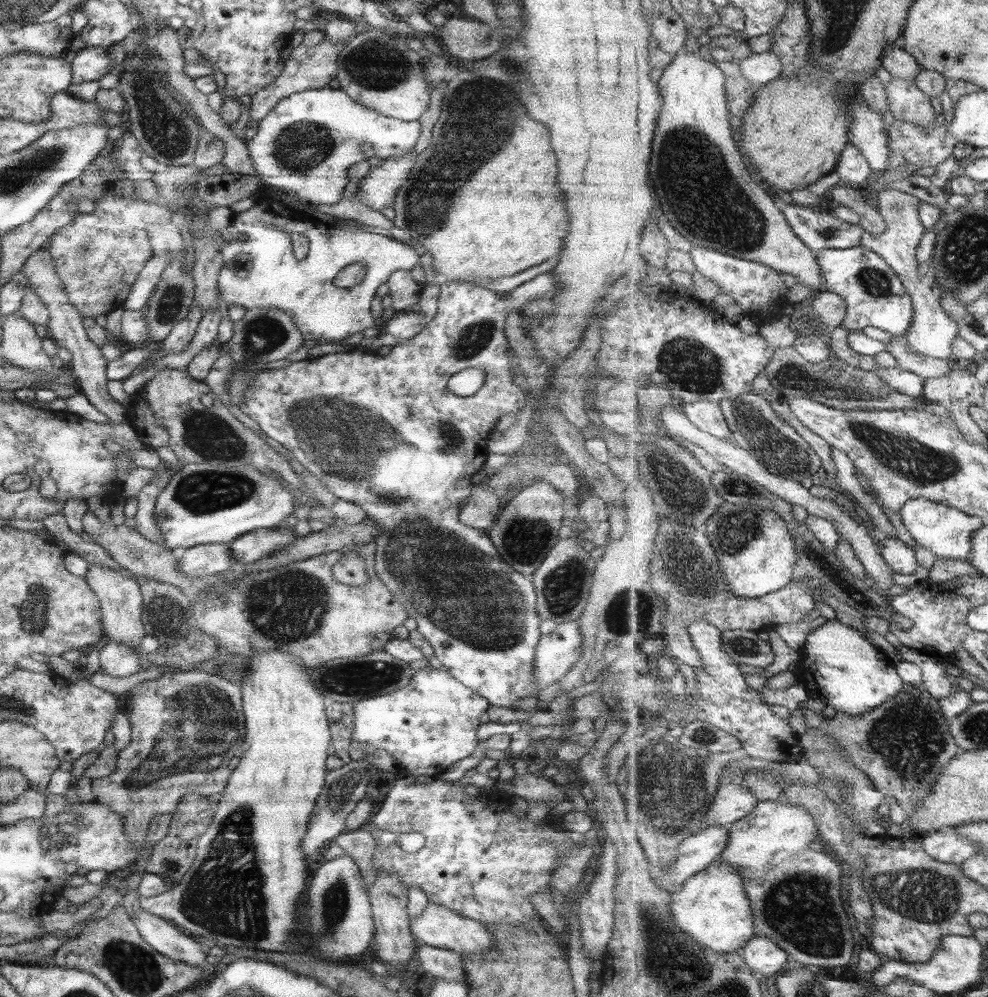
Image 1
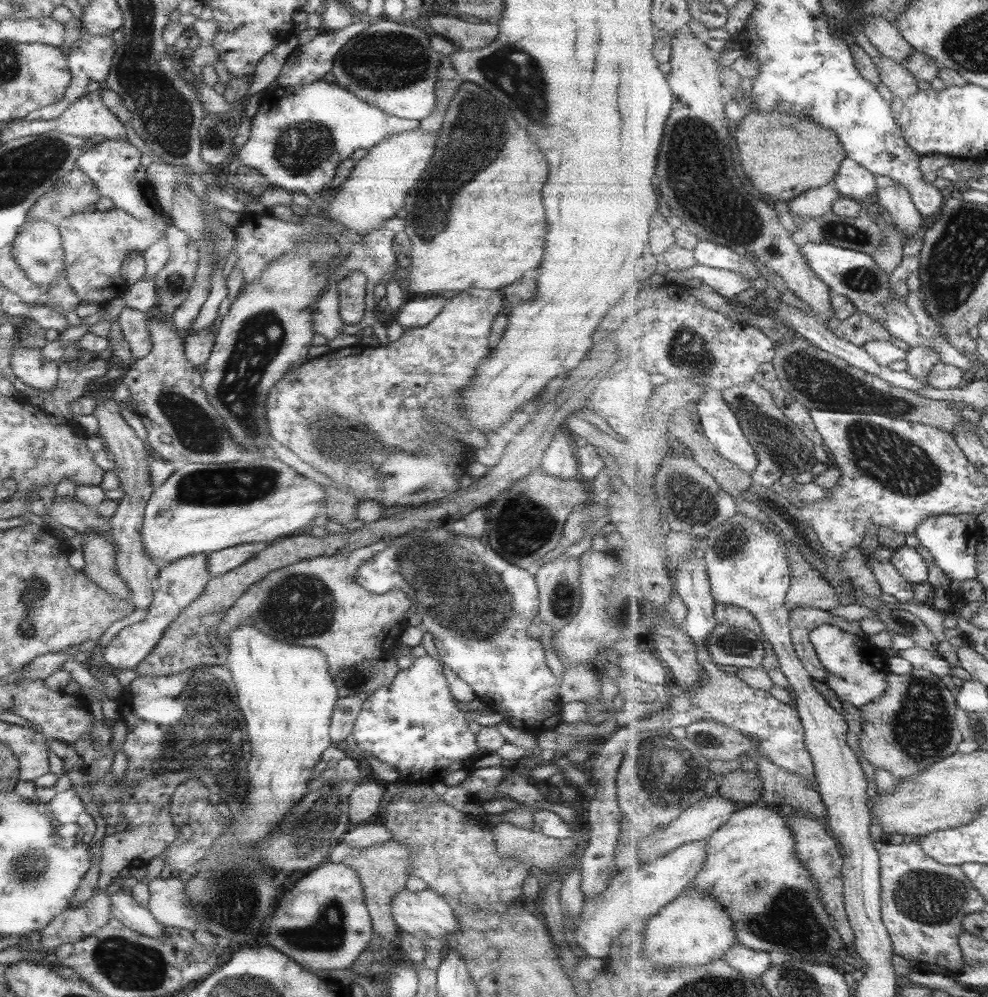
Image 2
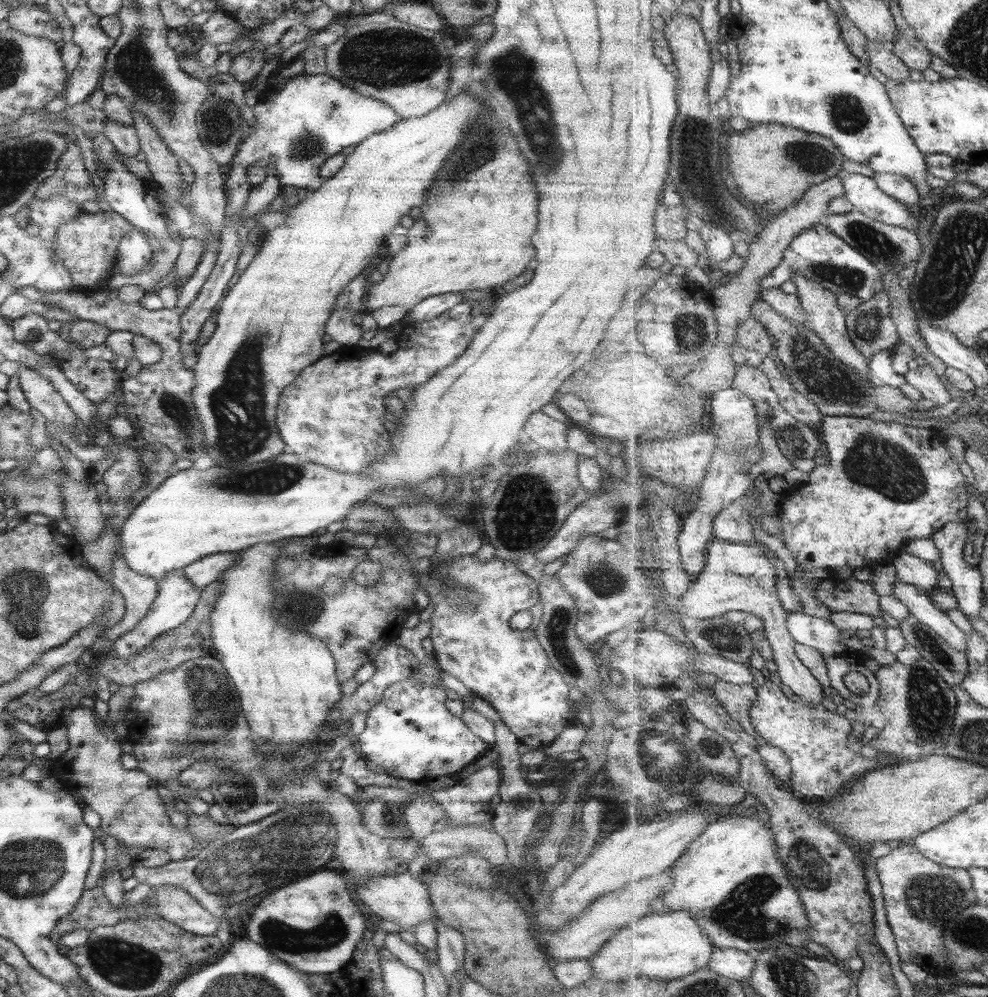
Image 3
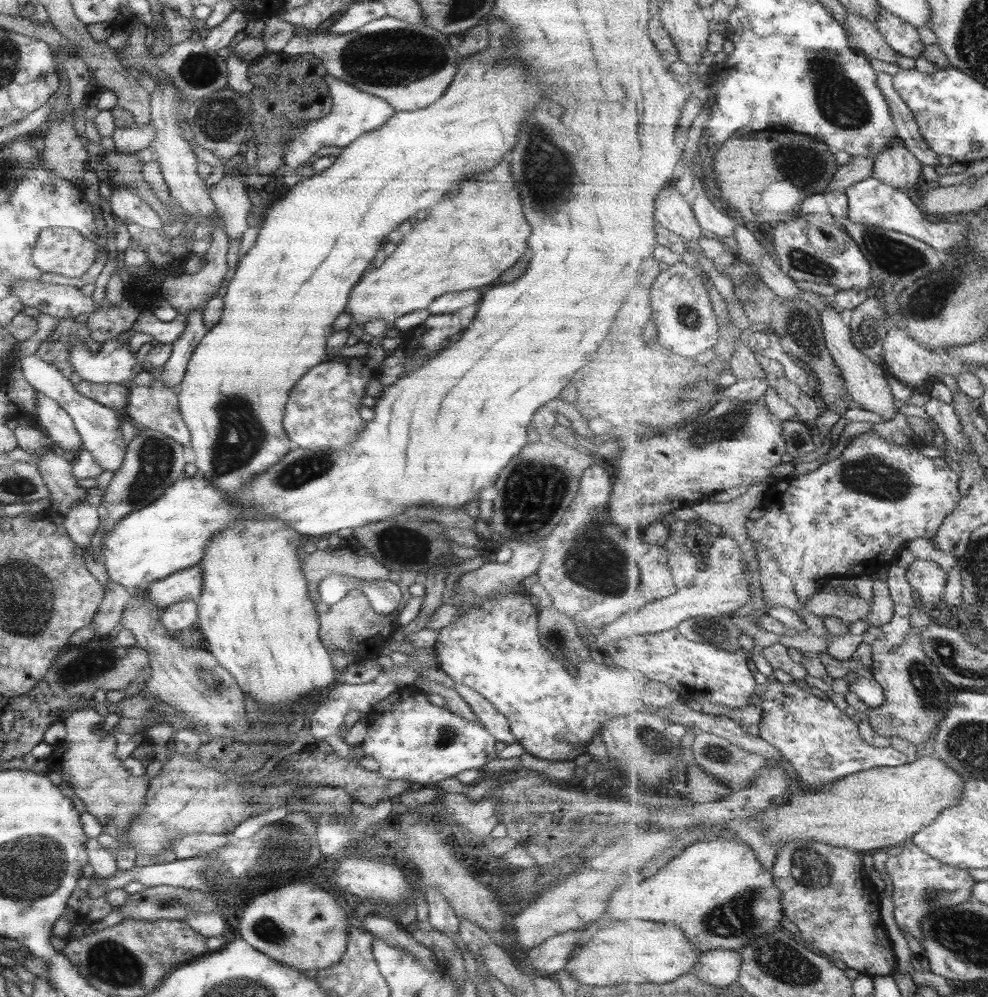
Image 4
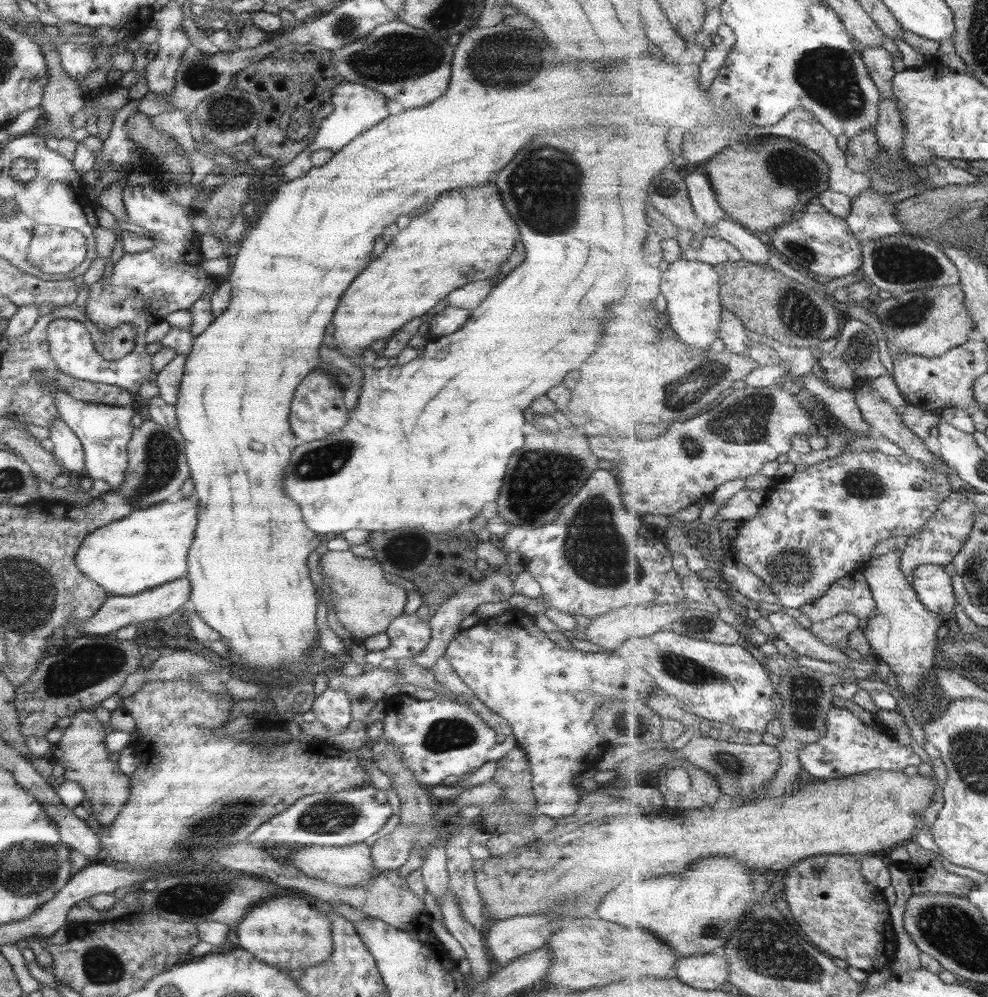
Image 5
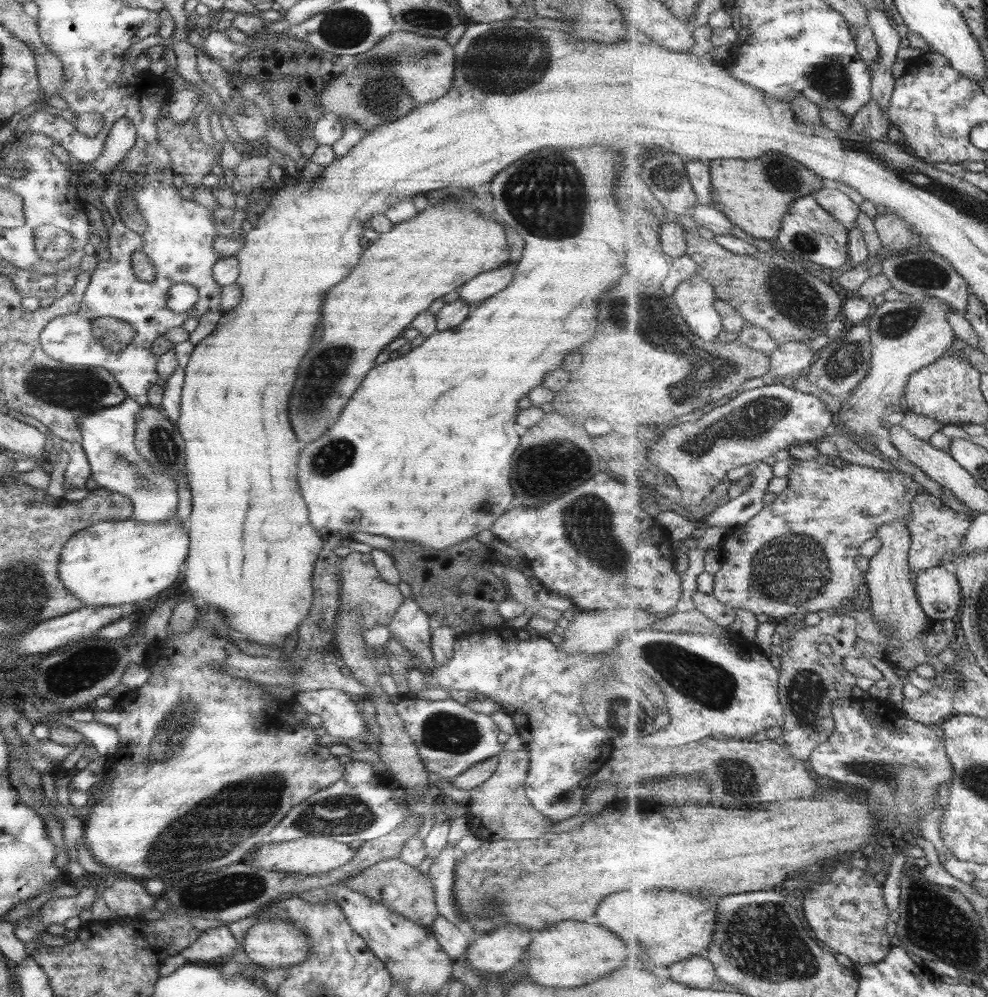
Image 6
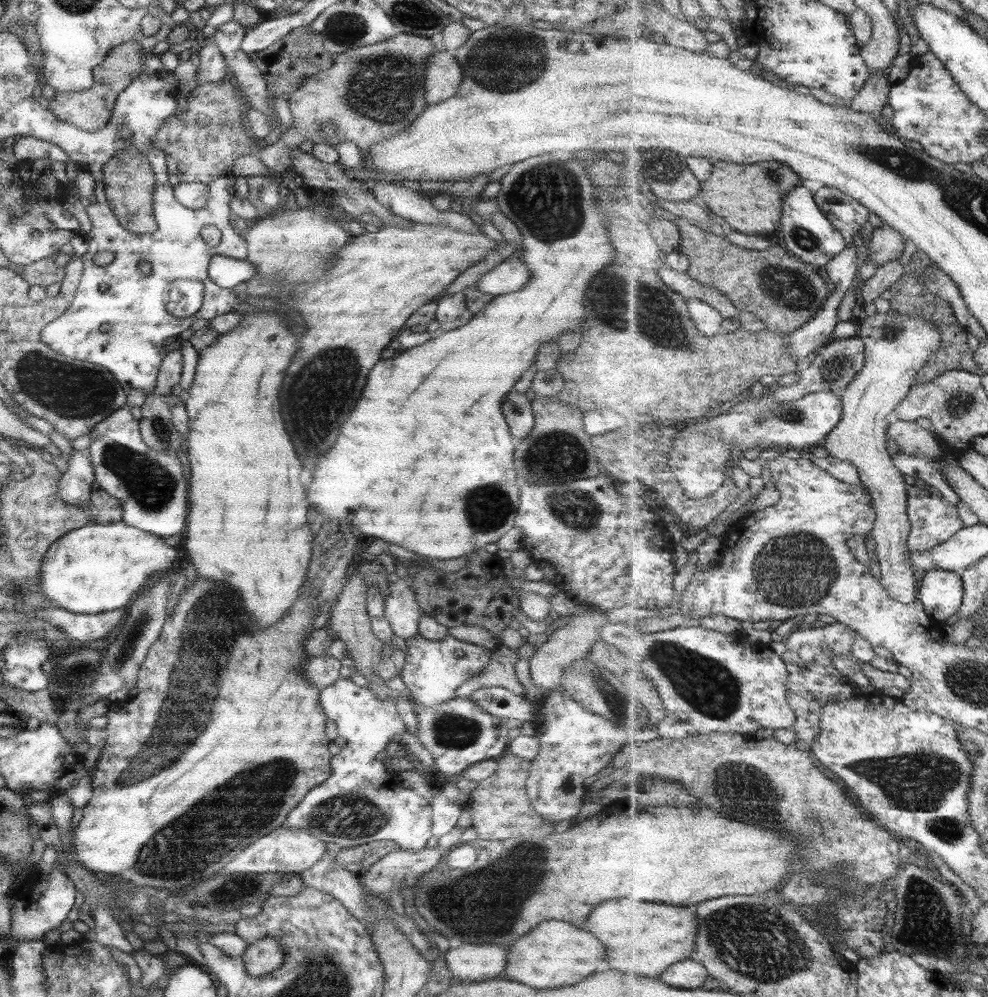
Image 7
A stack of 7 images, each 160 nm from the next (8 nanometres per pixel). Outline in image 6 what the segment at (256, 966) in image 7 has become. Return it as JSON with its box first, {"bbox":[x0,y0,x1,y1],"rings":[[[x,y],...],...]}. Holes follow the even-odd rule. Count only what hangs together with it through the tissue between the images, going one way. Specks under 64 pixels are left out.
{"bbox":[243,917,309,970],"rings":[[[269,917],[261,919],[247,928],[243,944],[246,958],[248,958],[257,968],[262,967],[265,970],[287,968],[290,965],[297,965],[309,955],[309,946],[307,946],[307,936],[305,931],[295,928],[293,923],[279,917]]]}

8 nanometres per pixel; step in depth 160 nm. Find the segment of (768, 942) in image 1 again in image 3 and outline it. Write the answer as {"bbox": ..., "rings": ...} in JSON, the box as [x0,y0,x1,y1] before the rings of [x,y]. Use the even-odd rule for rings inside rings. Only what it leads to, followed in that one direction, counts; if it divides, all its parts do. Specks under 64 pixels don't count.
{"bbox":[709,948,757,981],"rings":[[[715,948],[709,968],[725,978],[731,980],[748,981],[757,967],[757,960],[753,953],[744,952],[733,948]]]}

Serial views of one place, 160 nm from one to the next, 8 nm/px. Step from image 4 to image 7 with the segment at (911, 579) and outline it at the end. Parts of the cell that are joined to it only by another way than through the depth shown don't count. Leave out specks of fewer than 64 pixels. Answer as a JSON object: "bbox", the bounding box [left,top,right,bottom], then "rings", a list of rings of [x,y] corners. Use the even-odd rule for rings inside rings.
{"bbox":[919,570,964,625],"rings":[[[950,570],[924,572],[919,586],[919,599],[925,610],[940,625],[959,614],[964,602],[964,581]]]}

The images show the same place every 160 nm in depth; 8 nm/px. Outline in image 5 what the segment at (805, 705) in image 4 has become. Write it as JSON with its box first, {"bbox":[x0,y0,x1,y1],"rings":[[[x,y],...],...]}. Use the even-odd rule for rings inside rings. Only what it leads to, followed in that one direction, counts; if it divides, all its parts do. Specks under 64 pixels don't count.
{"bbox":[799,703,921,780],"rings":[[[840,703],[832,706],[827,715],[827,734],[815,744],[809,744],[799,753],[799,760],[804,770],[821,780],[852,777],[856,774],[868,773],[874,770],[902,771],[907,766],[919,766],[921,758],[913,752],[909,745],[903,745],[899,740],[893,740],[891,734],[874,730],[865,726],[861,718],[853,712],[841,707]]]}

